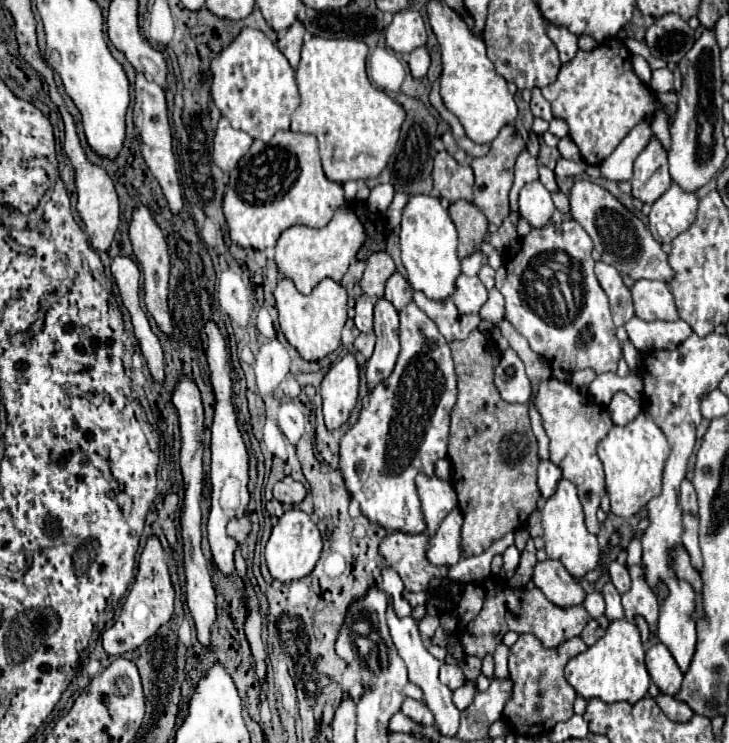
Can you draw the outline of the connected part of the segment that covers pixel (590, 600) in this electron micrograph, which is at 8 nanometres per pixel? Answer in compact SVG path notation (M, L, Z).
M591 592L591 594L587 594L587 598L583 602L583 608L587 610L587 614L591 618L599 618L599 616L605 614L605 600L599 592Z

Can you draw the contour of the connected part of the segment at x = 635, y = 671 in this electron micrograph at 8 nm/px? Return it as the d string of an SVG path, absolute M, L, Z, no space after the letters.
M625 618L613 620L607 632L591 648L569 660L565 666L565 678L585 700L599 698L609 704L621 700L635 704L641 700L649 690L651 678L645 668L645 648L641 644L637 626Z

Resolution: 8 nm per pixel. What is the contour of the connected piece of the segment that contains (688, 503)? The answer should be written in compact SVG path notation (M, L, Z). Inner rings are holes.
M687 478L681 482L681 498L679 498L679 502L681 502L681 508L685 512L697 512L697 494L693 490L693 484Z

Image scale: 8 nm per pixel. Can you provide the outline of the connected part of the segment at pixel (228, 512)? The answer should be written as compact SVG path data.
M207 322L203 332L209 338L209 368L211 368L211 384L215 390L215 420L211 426L211 486L213 486L213 494L211 494L211 512L209 512L209 524L207 524L207 534L209 534L209 544L211 544L211 552L213 552L213 560L217 564L217 568L225 574L225 576L235 576L235 550L237 550L237 540L229 538L225 526L229 524L229 520L233 518L241 518L247 514L247 504L249 504L249 490L247 490L247 464L249 464L249 456L247 456L247 448L245 442L241 438L241 432L237 428L237 418L231 406L231 376L229 376L229 366L227 366L227 348L225 348L225 340L219 332L219 328L213 322Z

